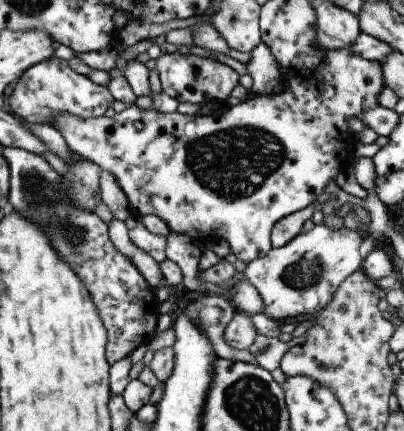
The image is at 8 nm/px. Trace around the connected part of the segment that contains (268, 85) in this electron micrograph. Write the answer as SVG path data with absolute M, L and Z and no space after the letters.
M259 43L251 52L251 58L245 63L246 72L253 79L250 92L257 94L277 94L285 88L281 68L265 43Z

